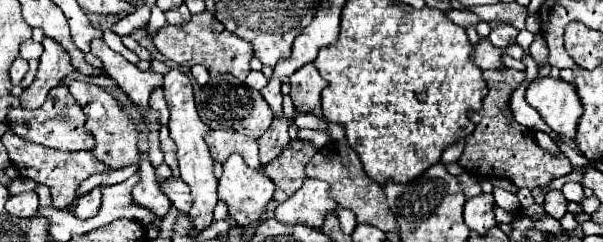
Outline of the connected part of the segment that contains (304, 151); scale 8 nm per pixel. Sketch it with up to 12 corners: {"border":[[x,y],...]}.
{"border":[[295,139],[265,165],[269,179],[291,197],[303,185],[317,149]]}

